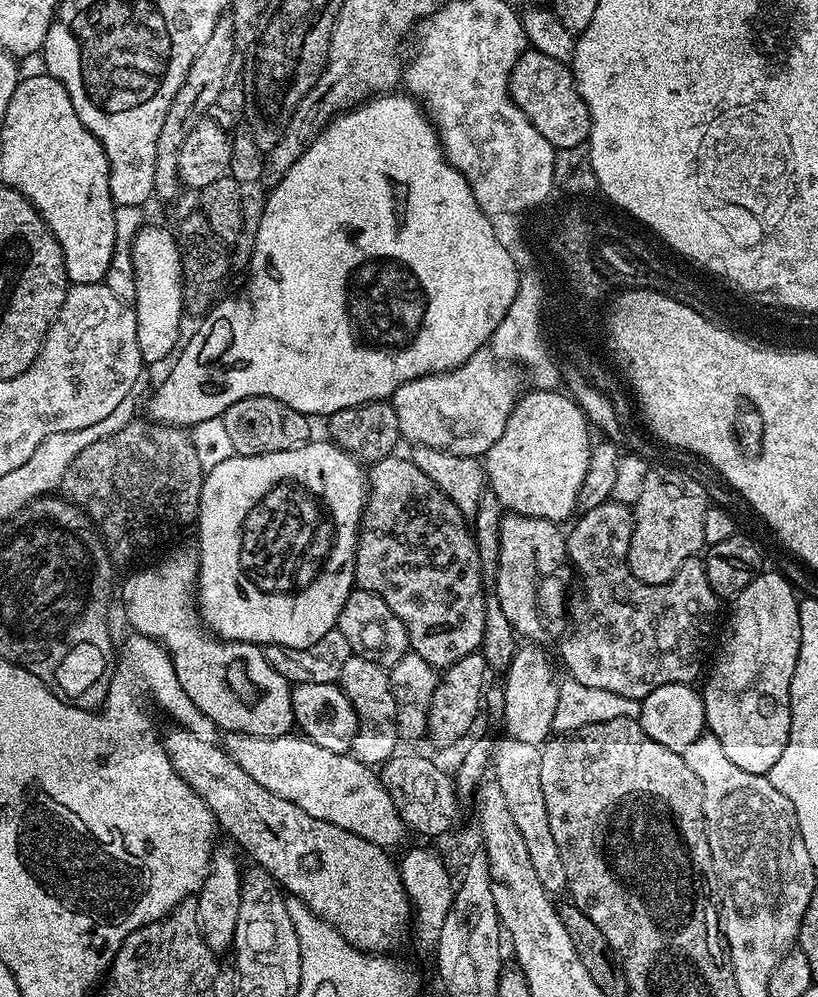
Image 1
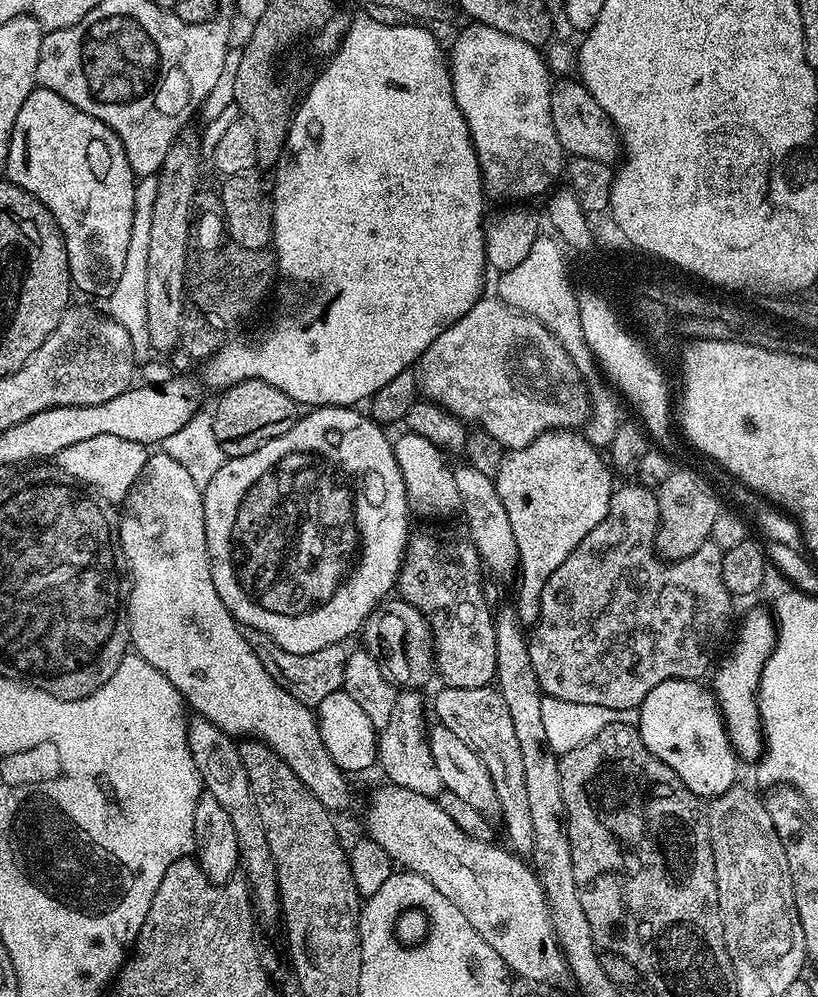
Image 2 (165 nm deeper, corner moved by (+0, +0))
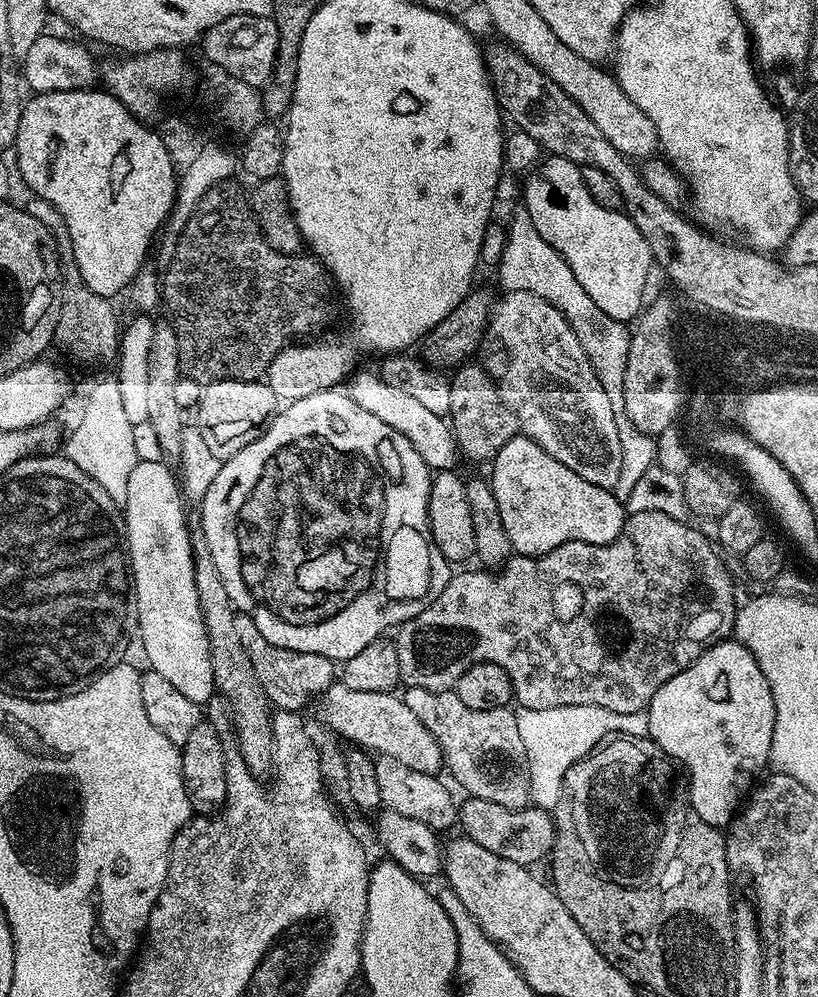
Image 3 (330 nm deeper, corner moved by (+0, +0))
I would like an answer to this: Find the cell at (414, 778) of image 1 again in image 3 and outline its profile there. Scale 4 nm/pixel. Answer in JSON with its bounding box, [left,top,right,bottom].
[458,796,556,866]

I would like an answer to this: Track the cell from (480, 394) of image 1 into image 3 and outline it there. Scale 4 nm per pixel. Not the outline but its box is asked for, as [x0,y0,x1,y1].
[479,292,622,490]

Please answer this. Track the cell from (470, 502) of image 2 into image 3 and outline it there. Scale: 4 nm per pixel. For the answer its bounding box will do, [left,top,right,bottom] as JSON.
[346,371,457,470]

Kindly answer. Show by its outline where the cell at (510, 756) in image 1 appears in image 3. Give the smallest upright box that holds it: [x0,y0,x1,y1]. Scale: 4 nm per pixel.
[402,687,532,808]

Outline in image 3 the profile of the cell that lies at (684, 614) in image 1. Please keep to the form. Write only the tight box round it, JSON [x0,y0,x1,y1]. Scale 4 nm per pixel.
[395,510,738,714]

